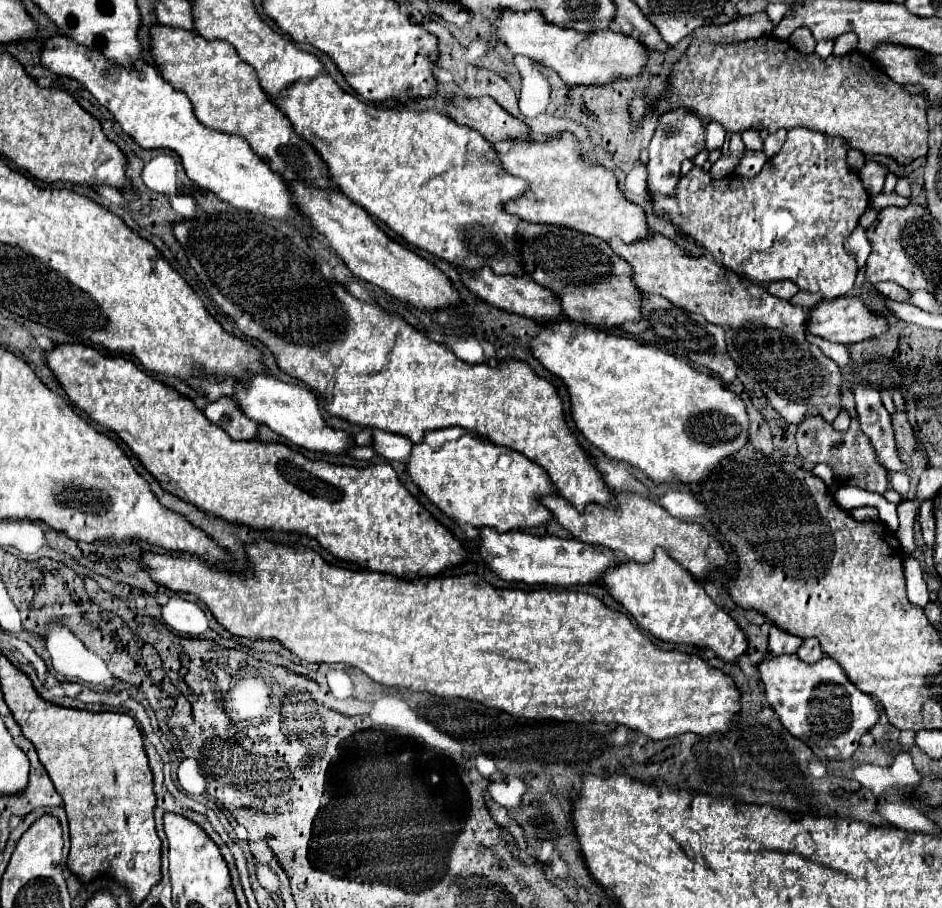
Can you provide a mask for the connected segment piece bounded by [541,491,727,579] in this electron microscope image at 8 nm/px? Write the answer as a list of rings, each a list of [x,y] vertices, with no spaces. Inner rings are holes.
[[[613,491],[617,499],[617,507],[603,507],[597,503],[589,503],[585,511],[577,511],[567,499],[559,495],[547,495],[543,497],[543,505],[553,513],[553,517],[571,531],[573,537],[581,539],[583,543],[597,543],[603,545],[615,553],[619,553],[625,559],[637,561],[637,563],[647,563],[653,559],[655,547],[661,547],[667,551],[671,559],[675,559],[685,571],[691,571],[693,577],[703,579],[709,571],[715,567],[723,569],[727,563],[727,553],[723,547],[717,543],[713,535],[709,535],[701,525],[697,523],[687,523],[671,517],[661,505],[649,501],[643,495],[631,493],[631,491]]]

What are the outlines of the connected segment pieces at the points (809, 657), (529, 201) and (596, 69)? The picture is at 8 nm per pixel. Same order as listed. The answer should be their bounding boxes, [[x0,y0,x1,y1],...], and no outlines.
[[797,639,823,663],[497,133,649,243],[495,9,647,85]]

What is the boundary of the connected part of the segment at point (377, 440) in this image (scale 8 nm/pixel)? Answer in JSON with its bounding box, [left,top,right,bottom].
[371,429,413,461]

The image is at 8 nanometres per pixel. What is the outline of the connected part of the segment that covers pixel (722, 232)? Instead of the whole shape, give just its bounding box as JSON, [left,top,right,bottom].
[649,129,869,299]

